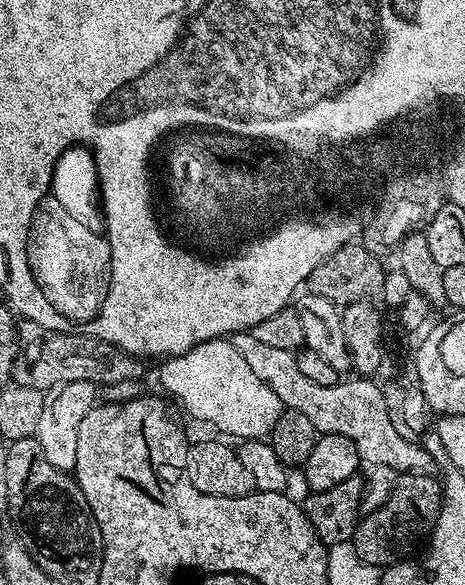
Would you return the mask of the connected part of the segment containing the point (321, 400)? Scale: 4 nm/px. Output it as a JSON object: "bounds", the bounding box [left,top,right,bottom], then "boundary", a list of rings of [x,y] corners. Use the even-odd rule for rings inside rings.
{"bounds":[230,331,433,474],"boundary":[[[240,331],[233,334],[230,341],[236,351],[246,360],[250,370],[271,388],[276,401],[281,402],[285,410],[302,412],[302,416],[307,416],[310,419],[310,424],[314,424],[317,435],[337,434],[338,436],[346,436],[346,440],[350,440],[354,444],[361,463],[367,464],[369,467],[385,466],[386,468],[394,468],[397,472],[407,472],[409,474],[422,474],[433,469],[432,457],[424,451],[423,445],[420,442],[402,440],[402,436],[395,430],[394,424],[390,424],[390,412],[386,412],[383,389],[379,385],[375,386],[371,377],[352,376],[349,382],[337,380],[337,382],[329,386],[314,384],[314,380],[308,379],[299,371],[296,354],[293,351],[271,347],[270,344],[255,339],[251,331]]]}

